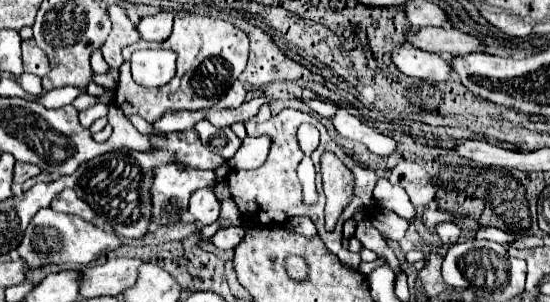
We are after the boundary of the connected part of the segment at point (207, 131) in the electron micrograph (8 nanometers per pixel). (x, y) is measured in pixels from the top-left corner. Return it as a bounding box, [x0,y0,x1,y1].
[196,121,242,161]

